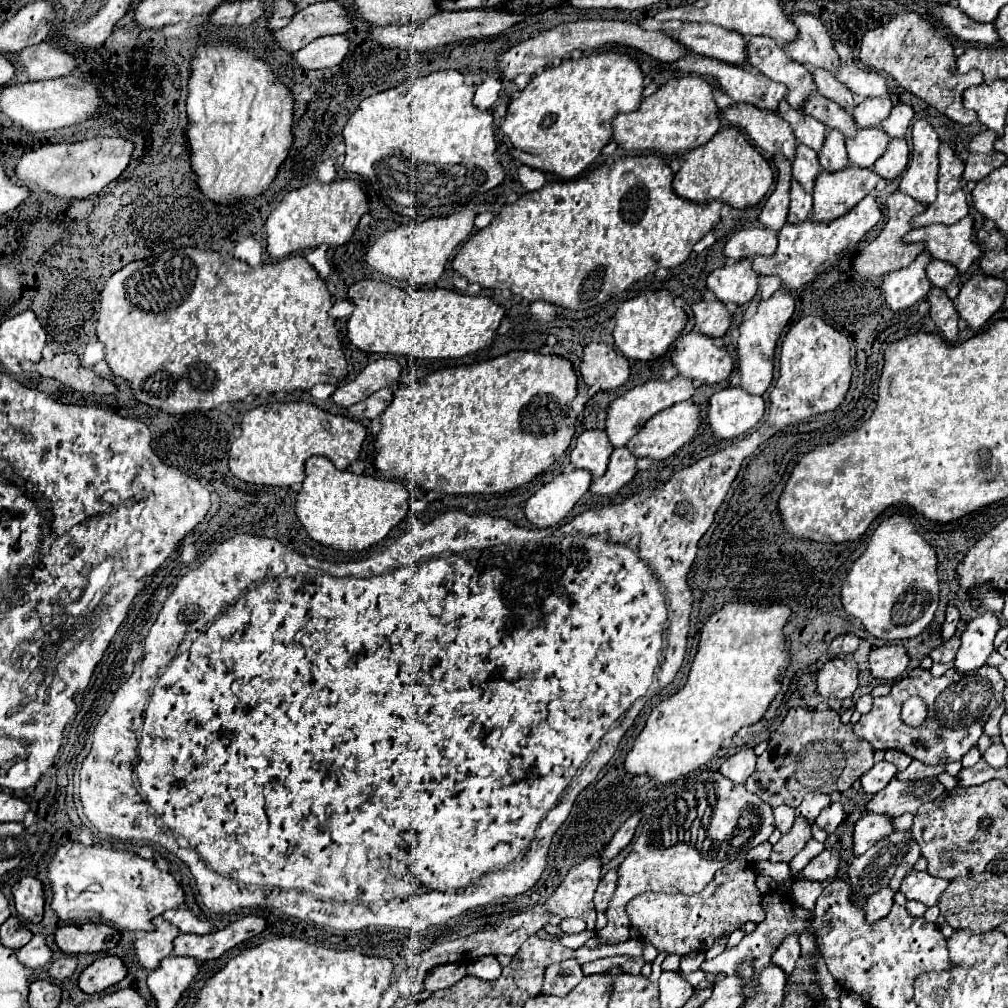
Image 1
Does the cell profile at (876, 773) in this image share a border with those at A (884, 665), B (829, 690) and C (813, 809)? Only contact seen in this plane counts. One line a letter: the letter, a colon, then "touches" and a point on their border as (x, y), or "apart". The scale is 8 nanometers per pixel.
A: apart
B: apart
C: apart

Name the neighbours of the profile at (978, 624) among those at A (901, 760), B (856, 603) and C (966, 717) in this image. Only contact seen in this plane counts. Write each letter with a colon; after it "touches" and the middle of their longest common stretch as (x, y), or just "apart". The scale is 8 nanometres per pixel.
A: apart
B: apart
C: touches (969, 670)

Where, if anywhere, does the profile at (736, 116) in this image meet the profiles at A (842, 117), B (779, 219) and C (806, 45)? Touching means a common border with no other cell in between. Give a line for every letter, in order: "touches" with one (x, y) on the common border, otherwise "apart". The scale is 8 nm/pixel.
A: apart
B: touches (783, 156)
C: apart

